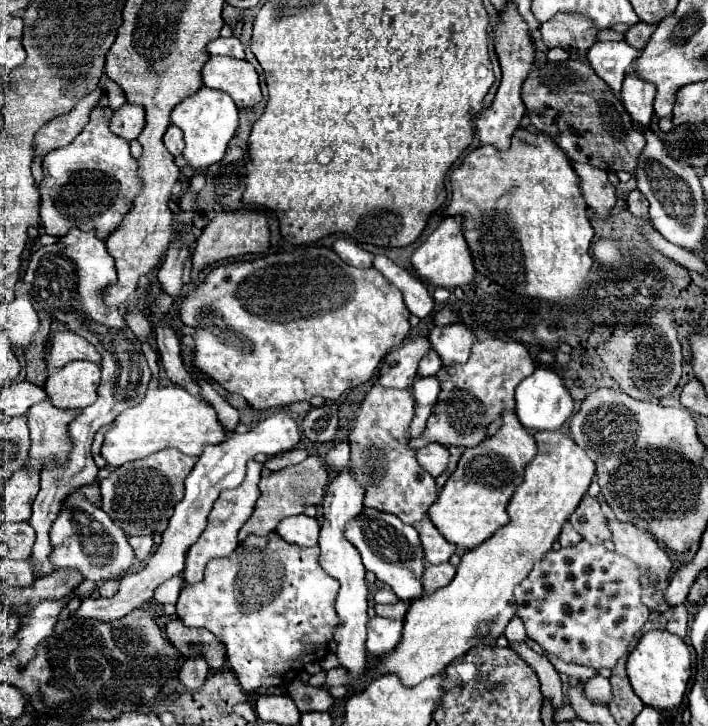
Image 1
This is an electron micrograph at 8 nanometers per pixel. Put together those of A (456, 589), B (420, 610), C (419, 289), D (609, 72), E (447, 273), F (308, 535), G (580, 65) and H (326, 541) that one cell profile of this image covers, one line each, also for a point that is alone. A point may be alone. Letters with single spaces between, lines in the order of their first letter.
A B
C
D
E
F
G
H

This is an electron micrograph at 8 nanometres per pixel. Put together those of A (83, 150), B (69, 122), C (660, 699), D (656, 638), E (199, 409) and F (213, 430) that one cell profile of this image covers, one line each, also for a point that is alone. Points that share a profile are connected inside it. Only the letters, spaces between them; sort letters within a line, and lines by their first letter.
A
B
C D
E F

